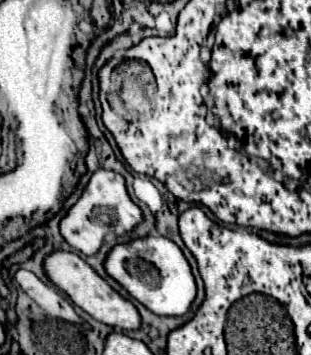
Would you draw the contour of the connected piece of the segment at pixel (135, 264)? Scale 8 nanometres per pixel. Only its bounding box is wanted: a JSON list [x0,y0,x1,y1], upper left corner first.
[104,230,196,316]

